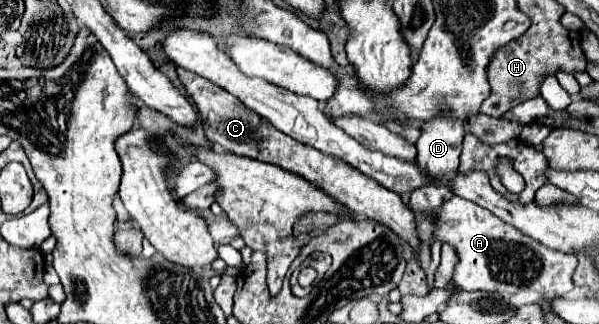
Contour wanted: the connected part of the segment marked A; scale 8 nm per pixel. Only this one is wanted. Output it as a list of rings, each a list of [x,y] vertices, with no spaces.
[[[454,195],[438,209],[438,239],[458,249],[458,265],[454,271],[454,285],[462,291],[490,291],[490,293],[520,293],[522,289],[538,291],[542,297],[564,297],[574,289],[572,275],[578,265],[574,255],[558,253],[542,243],[526,237],[500,217],[482,209],[478,203]]]

